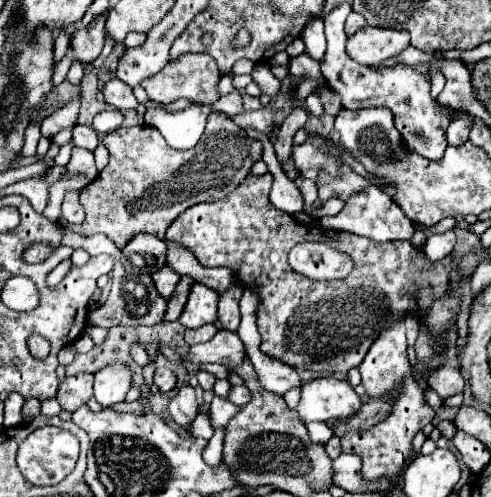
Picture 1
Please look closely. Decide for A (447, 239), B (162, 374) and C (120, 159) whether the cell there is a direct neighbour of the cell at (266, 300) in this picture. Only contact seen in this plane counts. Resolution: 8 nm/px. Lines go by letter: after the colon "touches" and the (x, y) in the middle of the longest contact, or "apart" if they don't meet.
A: touches (434, 260)
B: apart
C: touches (204, 202)

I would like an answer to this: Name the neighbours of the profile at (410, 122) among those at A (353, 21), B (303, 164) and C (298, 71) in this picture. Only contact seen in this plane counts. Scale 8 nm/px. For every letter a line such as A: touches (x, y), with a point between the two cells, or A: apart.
A: touches (344, 24)
B: apart
C: touches (322, 75)

